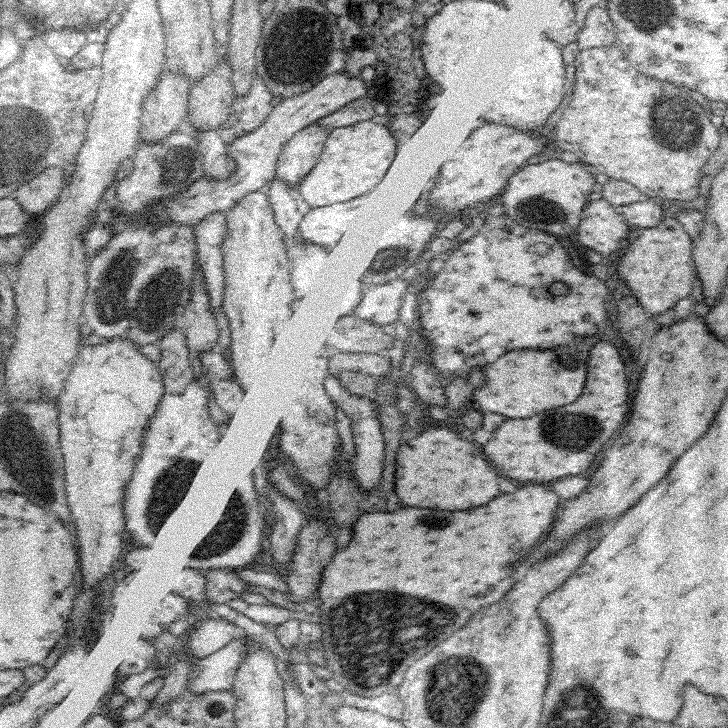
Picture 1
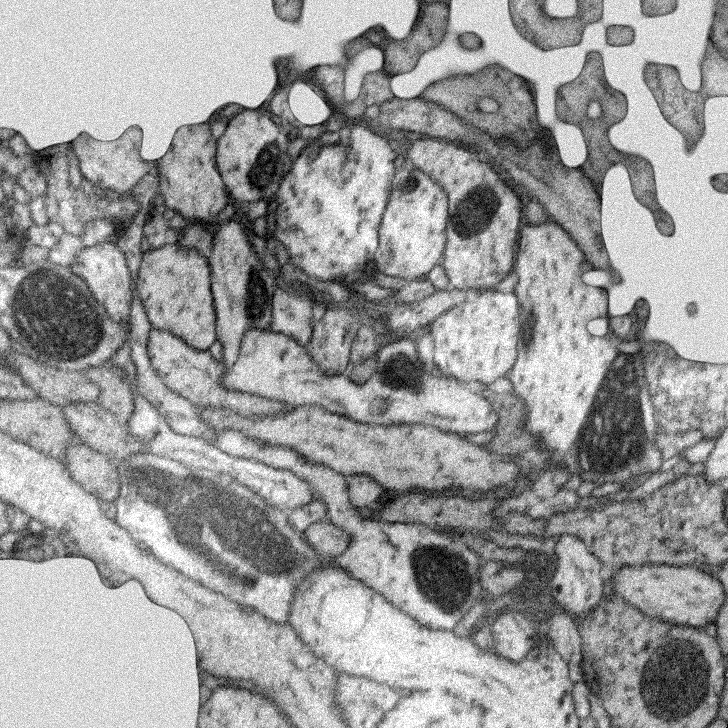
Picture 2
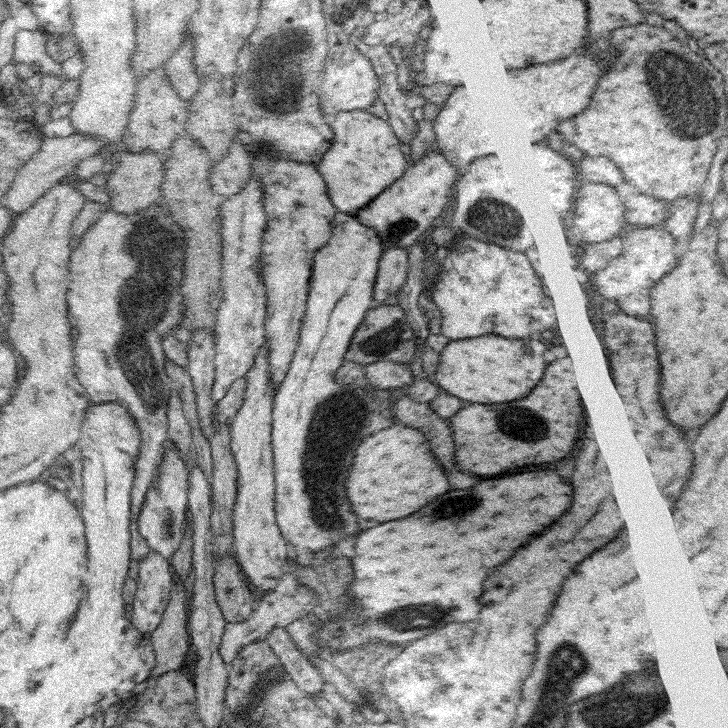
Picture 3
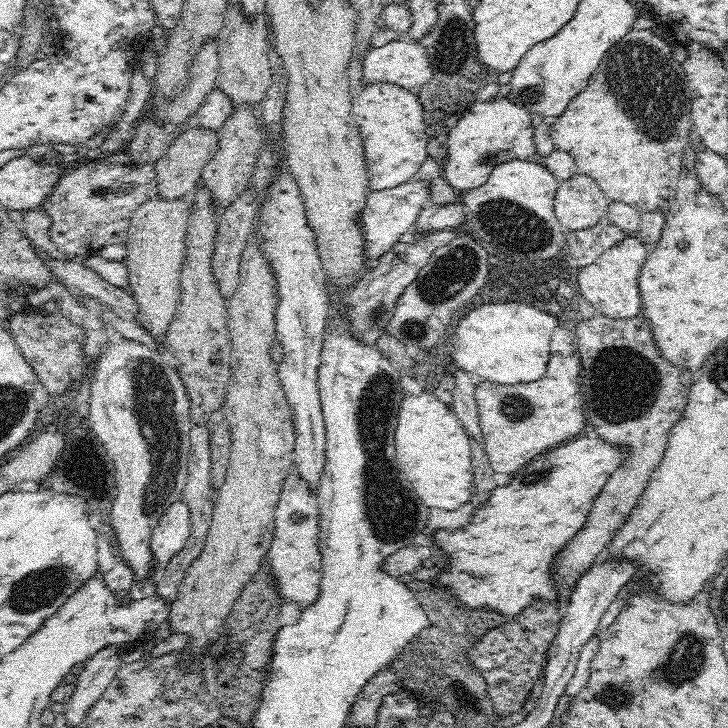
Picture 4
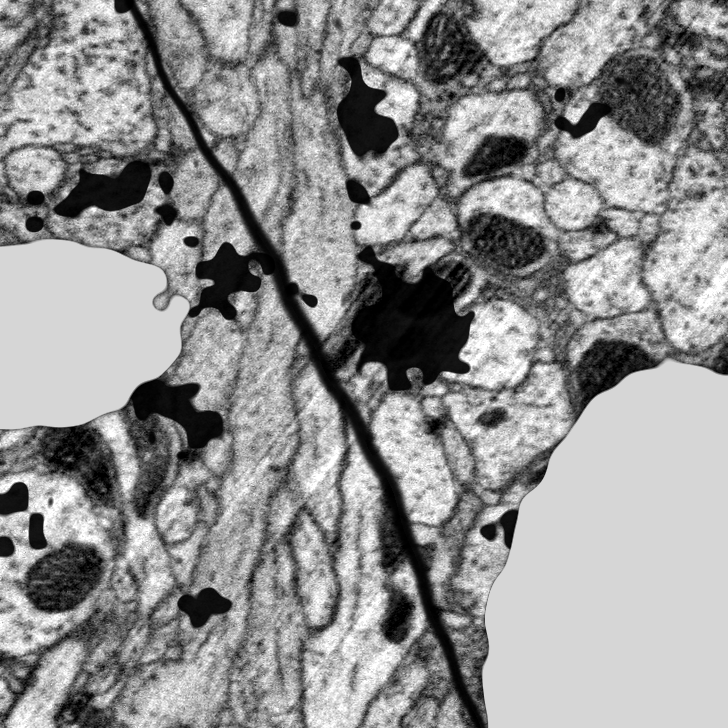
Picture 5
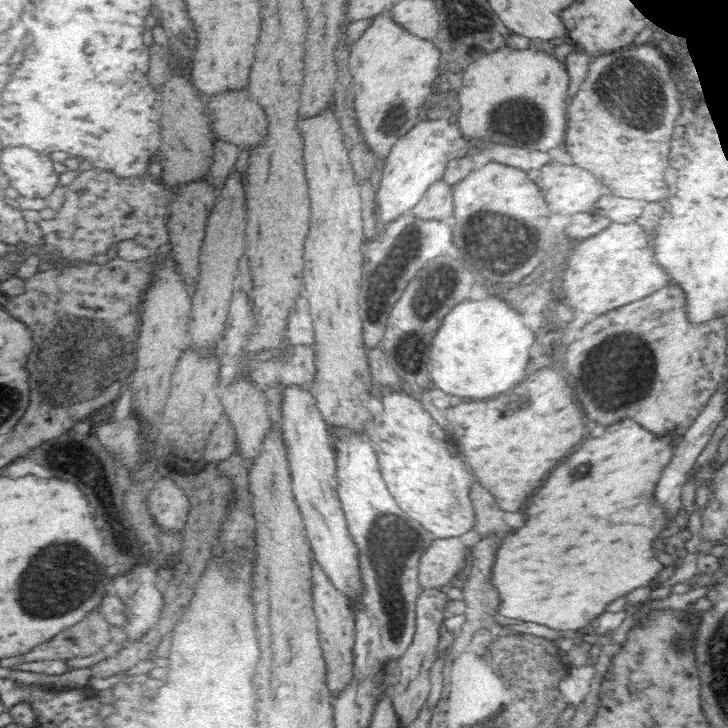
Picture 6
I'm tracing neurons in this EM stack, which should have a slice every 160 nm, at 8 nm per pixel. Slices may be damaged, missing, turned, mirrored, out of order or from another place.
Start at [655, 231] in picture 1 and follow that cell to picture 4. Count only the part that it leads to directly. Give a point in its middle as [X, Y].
[612, 287]

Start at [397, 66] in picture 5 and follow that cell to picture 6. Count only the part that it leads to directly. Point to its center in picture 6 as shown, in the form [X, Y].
[419, 14]

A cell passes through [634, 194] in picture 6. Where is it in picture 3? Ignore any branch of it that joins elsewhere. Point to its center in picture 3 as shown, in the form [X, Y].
[658, 110]

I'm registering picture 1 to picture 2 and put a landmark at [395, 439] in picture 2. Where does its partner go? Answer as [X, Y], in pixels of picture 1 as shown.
[320, 430]

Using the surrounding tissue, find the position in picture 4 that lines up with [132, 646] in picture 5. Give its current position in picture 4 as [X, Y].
[107, 647]

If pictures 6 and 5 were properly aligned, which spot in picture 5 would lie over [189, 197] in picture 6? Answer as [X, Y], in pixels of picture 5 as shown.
[194, 197]

